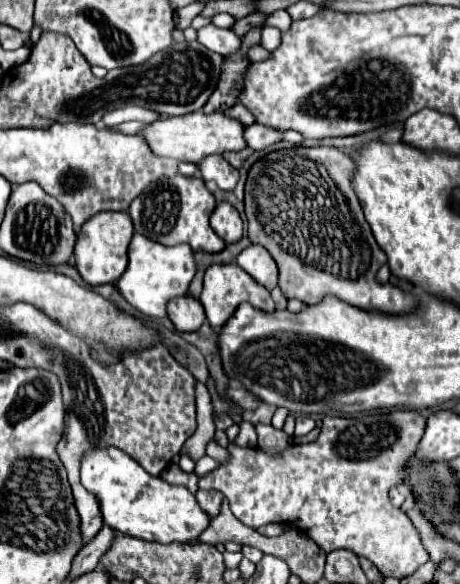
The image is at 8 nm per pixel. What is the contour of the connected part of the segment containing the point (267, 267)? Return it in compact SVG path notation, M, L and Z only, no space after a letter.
M257 244L247 246L237 256L237 264L267 290L273 290L277 286L277 266L271 254L263 246L257 246Z

